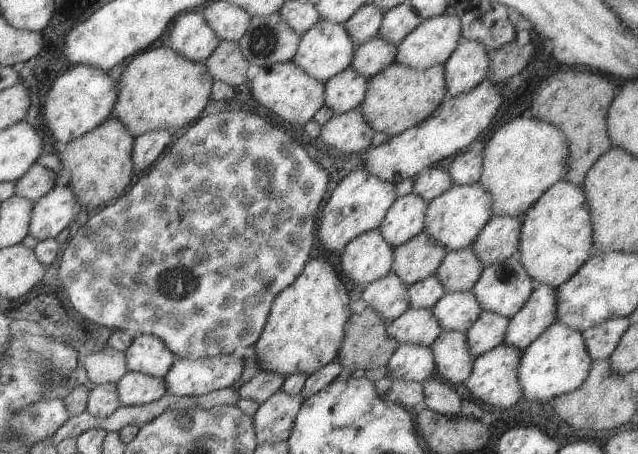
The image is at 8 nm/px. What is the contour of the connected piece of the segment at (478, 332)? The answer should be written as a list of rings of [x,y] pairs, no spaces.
[[[483,310],[478,320],[465,331],[470,354],[476,358],[502,343],[509,322],[509,318]]]

